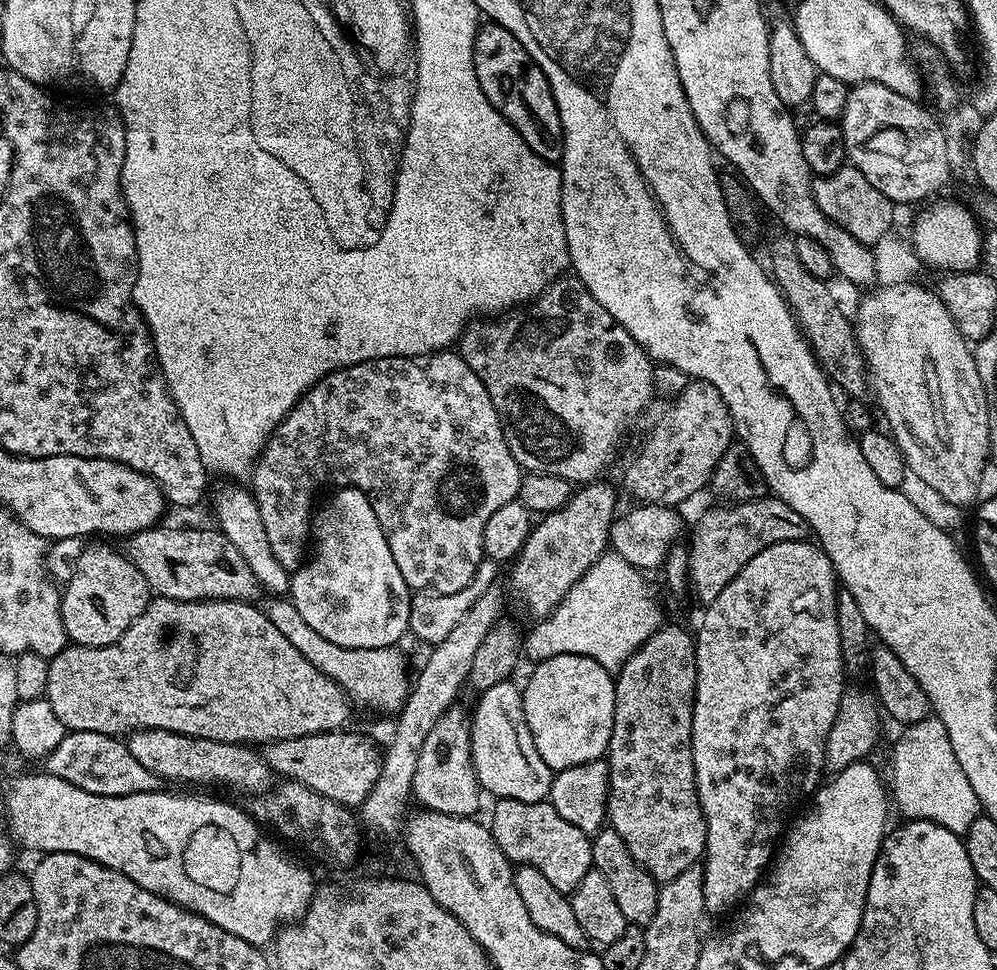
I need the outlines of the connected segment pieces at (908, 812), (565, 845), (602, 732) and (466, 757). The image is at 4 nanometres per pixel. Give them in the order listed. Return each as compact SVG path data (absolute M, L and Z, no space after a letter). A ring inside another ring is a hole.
M933 715L917 724L907 725L904 732L896 740L892 748L892 780L890 776L890 796L894 808L901 812L905 821L929 820L938 826L946 826L946 830L964 834L971 823L981 815L978 794L974 794L974 786L970 786L970 778L966 778L962 766L958 766L958 758L954 758L954 746L950 746L950 734L946 734L946 726Z
M517 800L495 801L490 827L492 837L498 842L502 854L513 865L534 866L558 890L570 894L586 878L592 866L592 841L589 833L570 826L550 802L518 802Z
M558 654L539 661L533 668L536 669L529 674L528 685L523 685L522 695L526 722L530 726L534 746L538 746L538 754L542 754L542 762L546 762L553 773L558 773L570 766L582 766L591 760L601 759L608 751L610 734L614 730L616 682L613 673L594 662L594 658L578 654Z
M453 706L438 718L438 723L426 734L418 767L414 770L412 794L421 809L451 816L475 817L480 808L482 789L472 761L472 722L467 711Z

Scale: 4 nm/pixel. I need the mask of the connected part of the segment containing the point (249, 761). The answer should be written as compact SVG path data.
M157 728L133 731L126 743L130 754L134 754L134 758L138 758L142 766L146 766L146 770L150 770L164 782L182 780L186 786L229 784L232 788L241 788L244 792L256 792L255 794L267 792L274 784L274 773L264 761L263 755L243 744L214 742L210 738L194 738Z

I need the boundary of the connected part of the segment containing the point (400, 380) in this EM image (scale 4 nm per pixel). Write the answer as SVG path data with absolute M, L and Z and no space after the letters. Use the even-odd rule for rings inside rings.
M445 350L431 352L428 356L391 356L367 360L323 376L314 387L309 388L300 397L282 423L272 431L272 437L266 442L250 473L250 491L256 498L258 514L262 514L262 526L266 526L266 538L270 542L270 550L274 550L274 558L278 558L278 562L282 562L284 568L295 570L305 559L304 547L309 547L310 544L310 525L320 488L362 490L376 506L378 518L384 525L386 542L390 542L390 554L394 554L394 562L398 562L398 570L402 570L402 578L406 578L409 589L446 595L462 590L474 578L480 560L485 559L482 534L486 530L486 522L490 522L490 514L494 514L494 510L499 510L500 507L506 506L506 502L519 497L521 477L521 466L506 446L498 410L494 410L494 402L490 402L490 394L486 394L482 378L474 374L474 370L470 370L459 351Z

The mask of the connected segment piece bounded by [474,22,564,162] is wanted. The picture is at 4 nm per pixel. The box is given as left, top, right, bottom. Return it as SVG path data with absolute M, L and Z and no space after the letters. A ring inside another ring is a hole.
M481 23L474 38L474 74L478 74L478 86L482 94L518 130L522 142L538 154L538 158L559 162L564 153L564 131L558 118L558 106L550 90L546 74L526 54L526 46L500 24Z

